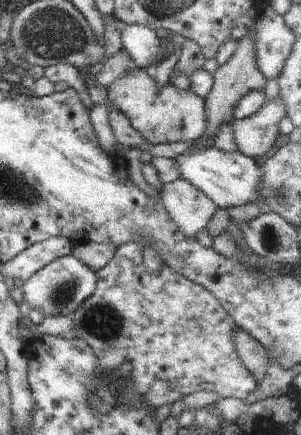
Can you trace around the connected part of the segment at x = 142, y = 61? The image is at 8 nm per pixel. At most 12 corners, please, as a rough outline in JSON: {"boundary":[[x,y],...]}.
{"boundary":[[129,25],[121,34],[136,68],[163,58],[163,42],[150,27]]}

